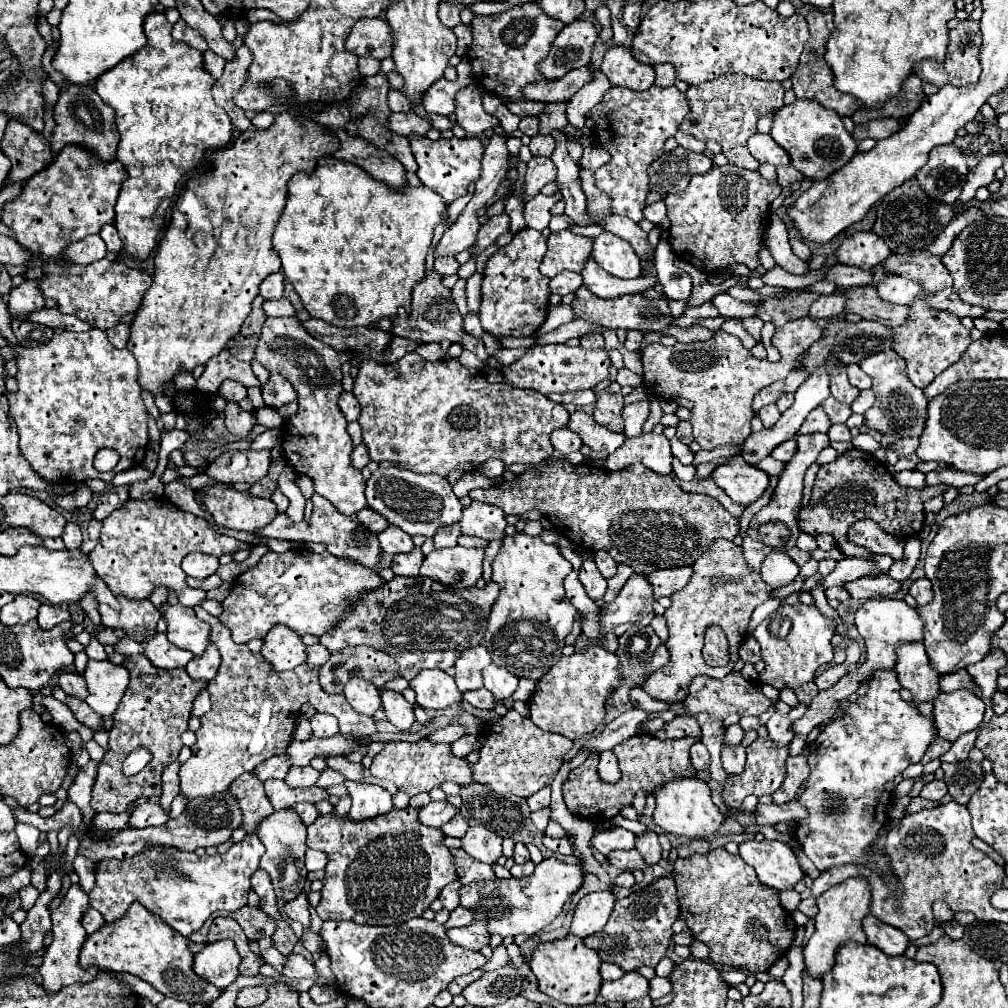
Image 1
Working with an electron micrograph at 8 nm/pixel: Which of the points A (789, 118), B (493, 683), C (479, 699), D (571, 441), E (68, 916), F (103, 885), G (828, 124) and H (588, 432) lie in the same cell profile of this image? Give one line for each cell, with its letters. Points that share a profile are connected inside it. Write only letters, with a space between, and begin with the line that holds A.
A G
B
C
D
E
F
H

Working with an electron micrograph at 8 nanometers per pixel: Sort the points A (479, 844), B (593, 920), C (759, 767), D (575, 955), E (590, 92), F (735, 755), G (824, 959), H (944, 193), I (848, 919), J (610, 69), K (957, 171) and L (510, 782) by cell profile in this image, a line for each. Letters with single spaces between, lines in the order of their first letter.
A
B
C
D
E
F
G I
H K
J
L

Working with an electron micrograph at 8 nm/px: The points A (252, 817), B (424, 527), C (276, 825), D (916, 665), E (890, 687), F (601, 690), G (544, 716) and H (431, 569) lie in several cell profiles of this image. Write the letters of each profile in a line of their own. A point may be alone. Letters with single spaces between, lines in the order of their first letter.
A
B
C
D
E
F G
H

